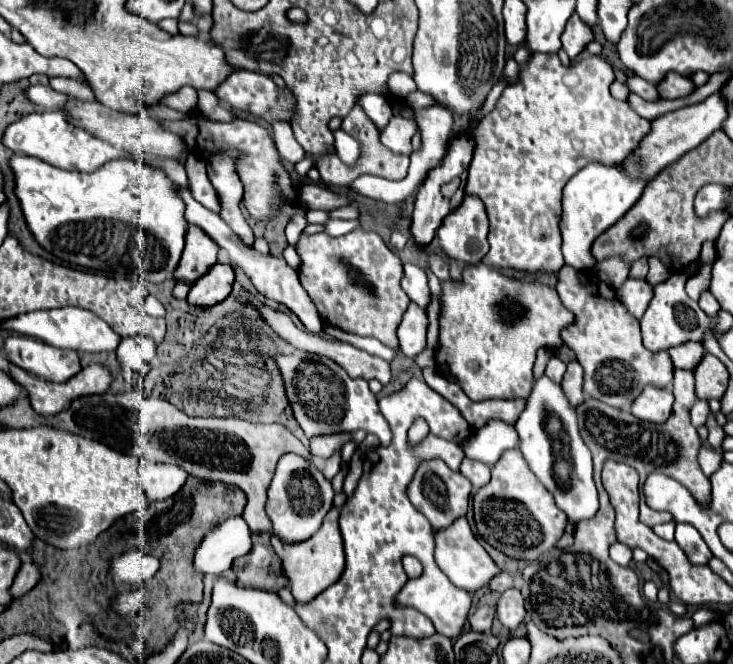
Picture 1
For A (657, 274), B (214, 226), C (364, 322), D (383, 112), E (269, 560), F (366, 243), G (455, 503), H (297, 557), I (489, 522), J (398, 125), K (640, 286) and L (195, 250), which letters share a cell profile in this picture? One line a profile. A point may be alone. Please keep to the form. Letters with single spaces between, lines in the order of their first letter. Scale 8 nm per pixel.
A
B
C F
D
E
G
H
I
J
K
L

